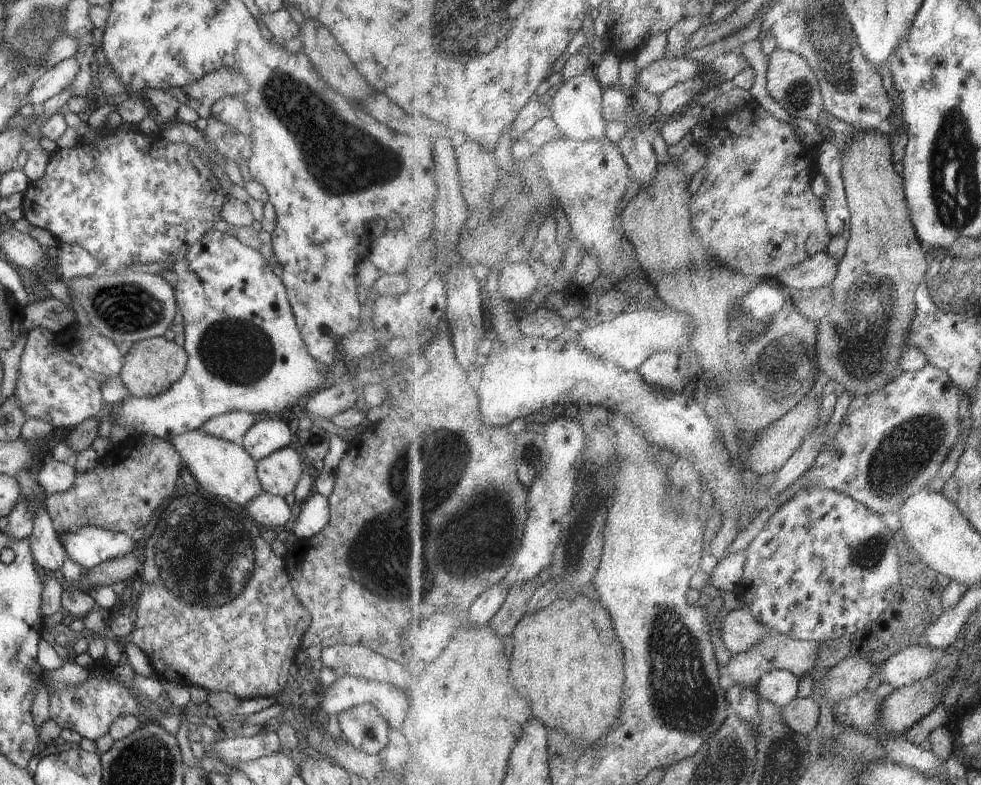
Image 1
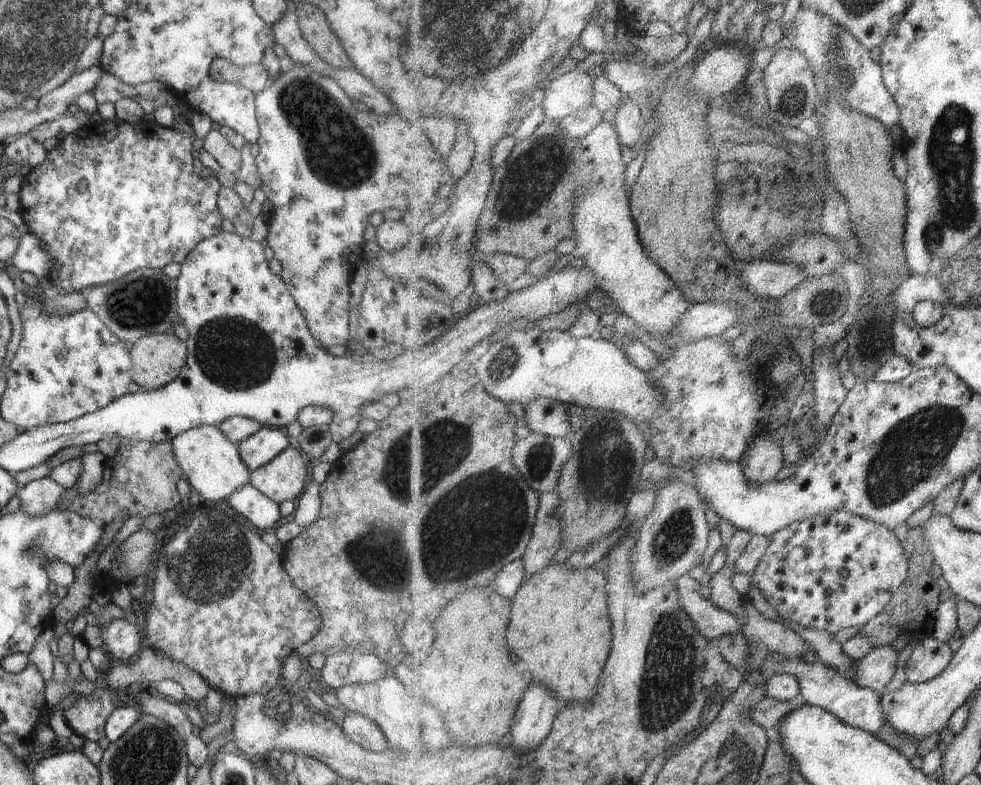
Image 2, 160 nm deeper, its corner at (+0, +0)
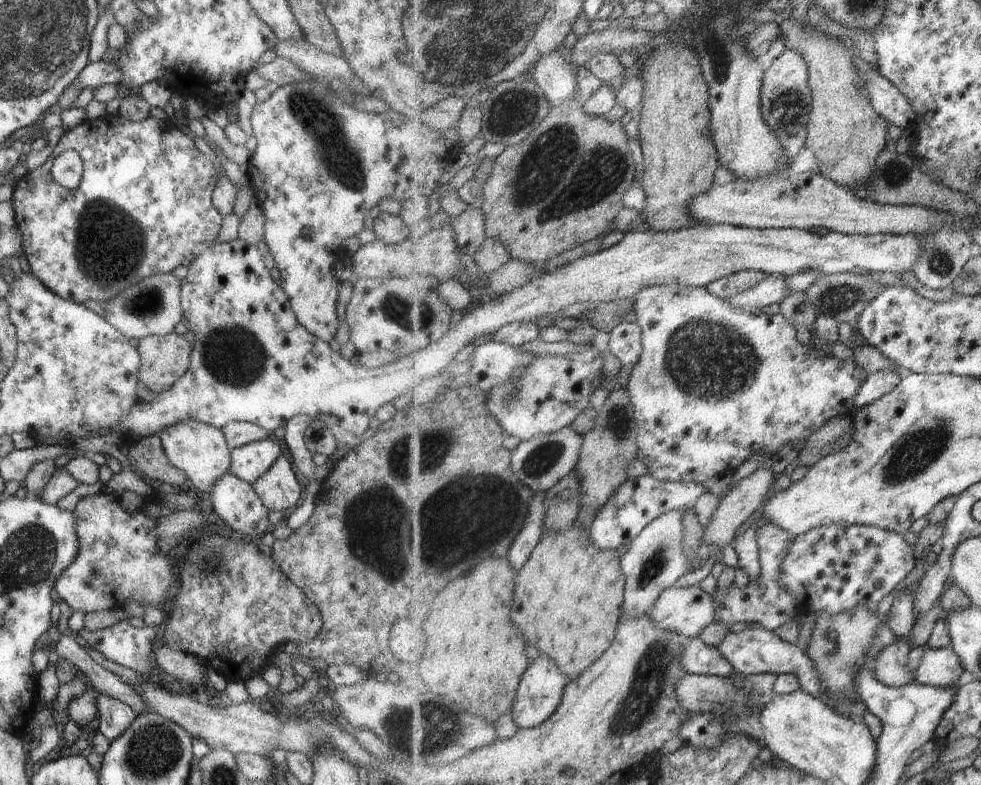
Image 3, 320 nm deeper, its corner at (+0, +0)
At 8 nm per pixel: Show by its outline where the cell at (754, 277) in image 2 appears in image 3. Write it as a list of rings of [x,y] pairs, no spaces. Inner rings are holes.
[[[744,270],[733,273],[732,275],[720,278],[714,283],[708,284],[706,287],[709,292],[722,299],[730,299],[736,294],[741,294],[756,284],[759,284],[764,278],[766,273],[756,270]]]

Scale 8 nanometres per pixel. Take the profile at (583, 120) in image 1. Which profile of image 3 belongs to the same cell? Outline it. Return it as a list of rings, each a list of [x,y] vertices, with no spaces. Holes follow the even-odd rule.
[[[553,51],[536,62],[532,79],[545,91],[553,107],[577,98],[577,66],[569,63],[566,54]]]

